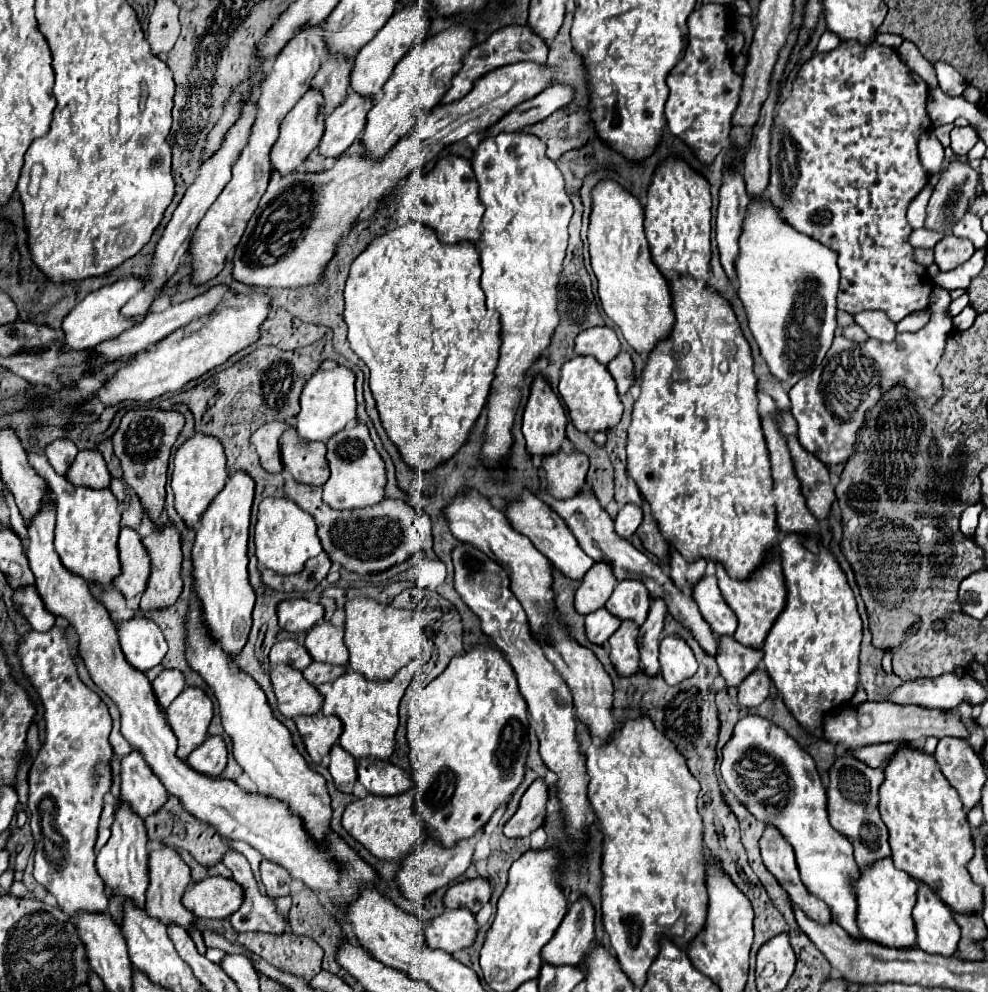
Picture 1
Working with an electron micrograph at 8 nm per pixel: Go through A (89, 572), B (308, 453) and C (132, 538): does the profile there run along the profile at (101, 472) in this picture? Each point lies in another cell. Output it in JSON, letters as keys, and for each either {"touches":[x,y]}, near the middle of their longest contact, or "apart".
{"A":{"touches":[84,486]},"B":"apart","C":"apart"}

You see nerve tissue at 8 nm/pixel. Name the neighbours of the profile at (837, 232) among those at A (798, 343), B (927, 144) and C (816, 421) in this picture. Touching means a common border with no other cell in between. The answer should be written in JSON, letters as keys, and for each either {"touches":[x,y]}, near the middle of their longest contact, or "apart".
{"A":{"touches":[812,238]},"B":{"touches":[919,154]},"C":{"touches":[929,294]}}

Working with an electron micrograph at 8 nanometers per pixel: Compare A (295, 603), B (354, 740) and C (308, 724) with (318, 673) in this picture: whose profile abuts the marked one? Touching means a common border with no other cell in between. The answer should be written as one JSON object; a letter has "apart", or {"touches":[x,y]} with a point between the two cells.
{"A":"apart","B":{"touches":[333,680]},"C":"apart"}

